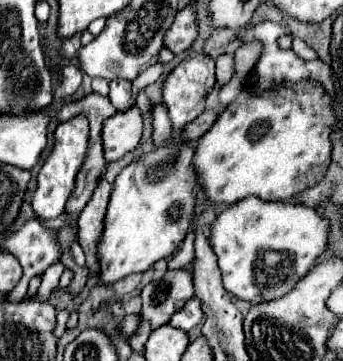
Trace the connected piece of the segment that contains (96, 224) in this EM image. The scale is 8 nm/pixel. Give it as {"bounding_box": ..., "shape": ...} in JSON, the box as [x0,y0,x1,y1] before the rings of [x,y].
{"bounding_box":[79,180,111,272],"shape":[[[99,180],[99,188],[95,188],[91,200],[83,208],[79,216],[79,244],[87,256],[87,266],[91,272],[99,270],[97,260],[97,242],[103,232],[103,216],[107,210],[107,200],[111,194],[111,184],[105,180]]]}

